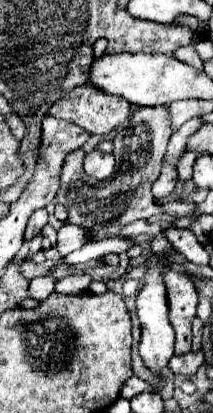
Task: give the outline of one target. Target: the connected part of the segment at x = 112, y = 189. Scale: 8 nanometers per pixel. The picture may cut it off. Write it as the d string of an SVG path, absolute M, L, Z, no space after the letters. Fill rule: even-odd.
M139 107L131 115L131 123L127 127L121 127L113 139L115 149L113 155L117 159L115 175L109 179L109 185L99 185L95 191L87 191L83 185L81 193L77 189L75 197L55 197L55 201L63 203L67 207L67 223L83 227L91 239L109 239L117 237L121 227L127 223L133 223L137 219L149 219L159 211L155 205L155 197L151 195L151 185L159 177L161 171L161 159L165 155L167 143L171 137L171 121L169 121L169 109L167 107Z

